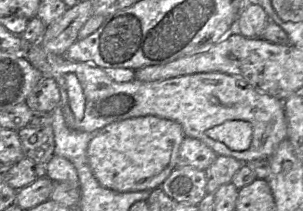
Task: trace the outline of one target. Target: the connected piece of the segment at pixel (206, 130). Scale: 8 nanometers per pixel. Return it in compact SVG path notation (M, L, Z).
M26 44L21 54L44 78L56 81L60 92L59 108L68 128L95 133L104 126L141 116L153 115L178 122L186 137L197 138L209 146L217 155L231 156L242 163L259 158L269 158L278 145L287 138L287 123L283 101L258 91L235 75L223 72L195 73L166 80L144 82L132 79L117 83L92 63L69 60L64 55L47 53L38 44Z

